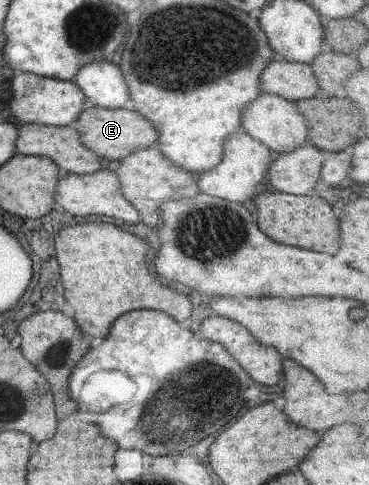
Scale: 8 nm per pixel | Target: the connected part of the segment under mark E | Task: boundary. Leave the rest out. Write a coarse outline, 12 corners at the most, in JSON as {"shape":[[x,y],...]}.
{"shape":[[131,109],[81,110],[81,143],[113,165],[154,147],[153,124]]}

